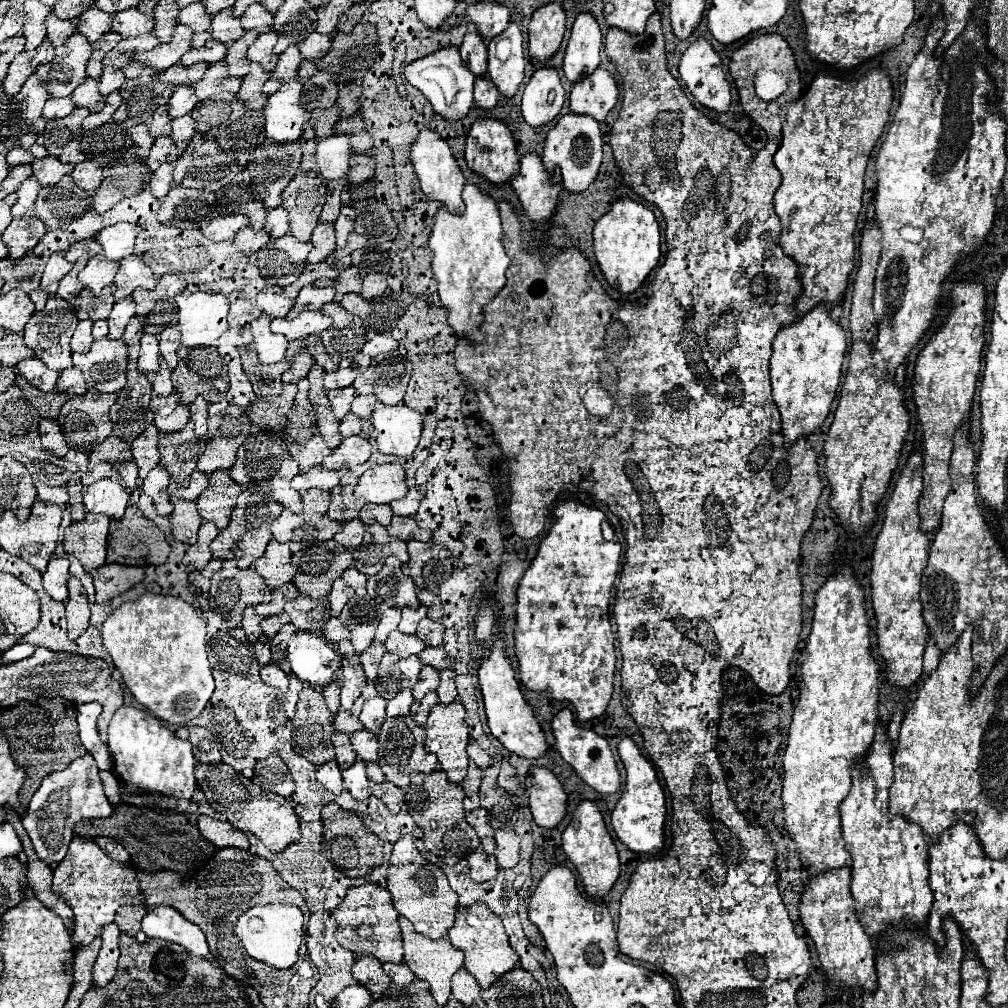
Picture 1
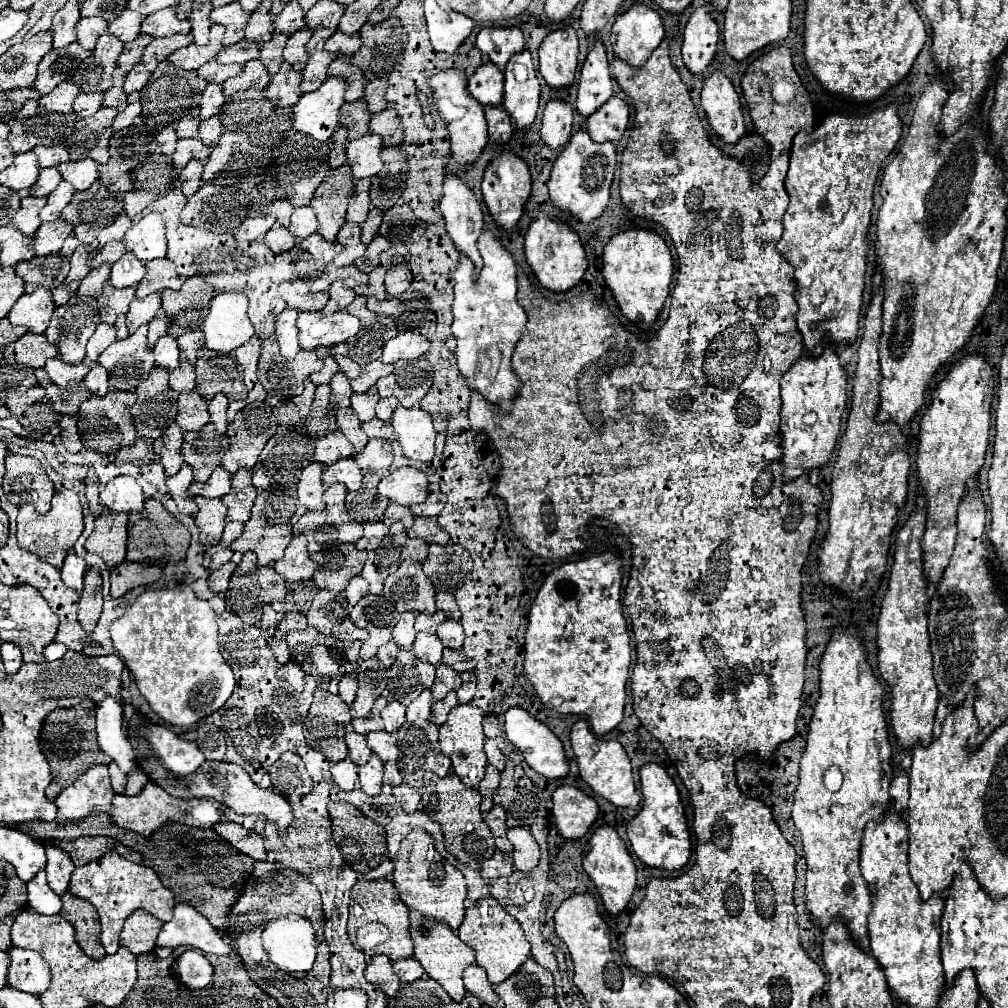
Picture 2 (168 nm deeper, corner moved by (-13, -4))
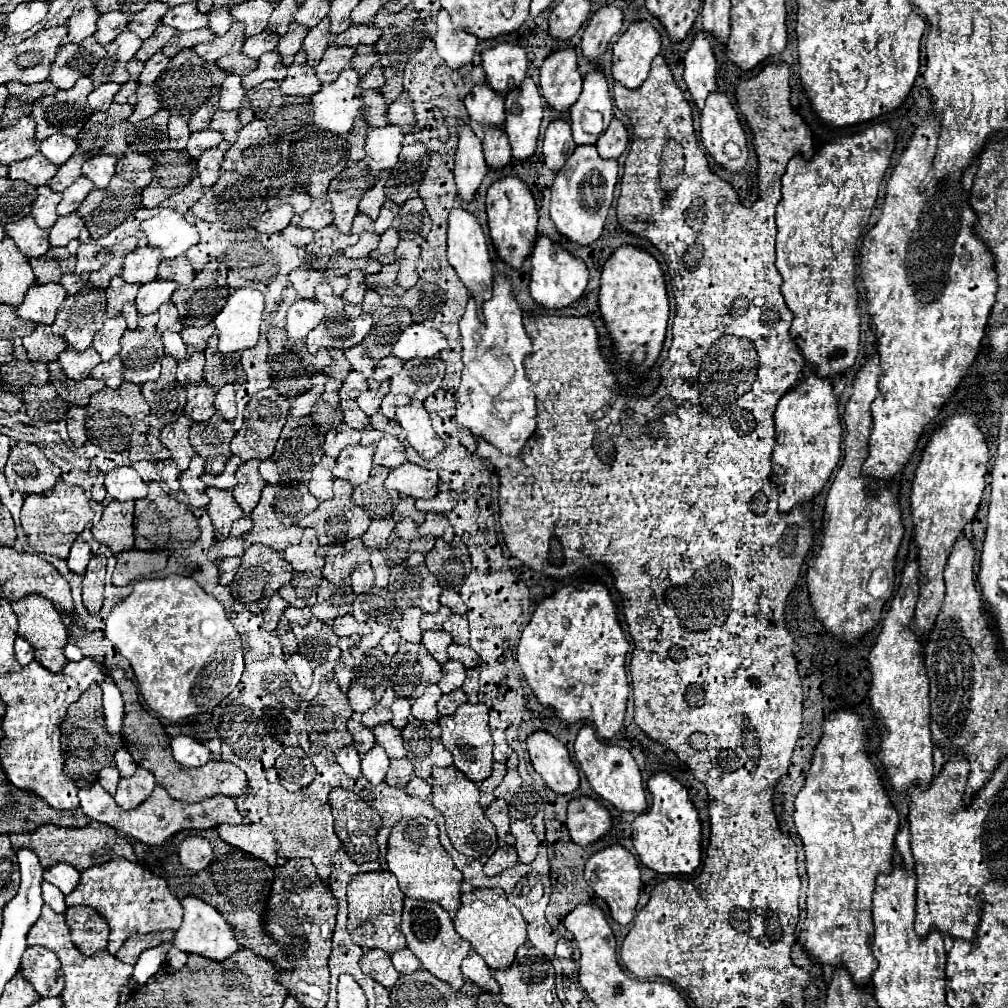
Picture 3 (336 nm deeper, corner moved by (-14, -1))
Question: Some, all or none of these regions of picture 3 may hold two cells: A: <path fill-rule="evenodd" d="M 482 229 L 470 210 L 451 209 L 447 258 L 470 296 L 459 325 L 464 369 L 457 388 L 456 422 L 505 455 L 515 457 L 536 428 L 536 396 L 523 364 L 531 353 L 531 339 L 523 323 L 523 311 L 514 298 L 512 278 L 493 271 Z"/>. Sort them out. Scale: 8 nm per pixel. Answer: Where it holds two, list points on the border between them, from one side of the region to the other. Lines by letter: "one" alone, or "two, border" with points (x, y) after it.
A: two, border (495, 272), (492, 275), (491, 297), (483, 299), (479, 303), (472, 296), (470, 297)

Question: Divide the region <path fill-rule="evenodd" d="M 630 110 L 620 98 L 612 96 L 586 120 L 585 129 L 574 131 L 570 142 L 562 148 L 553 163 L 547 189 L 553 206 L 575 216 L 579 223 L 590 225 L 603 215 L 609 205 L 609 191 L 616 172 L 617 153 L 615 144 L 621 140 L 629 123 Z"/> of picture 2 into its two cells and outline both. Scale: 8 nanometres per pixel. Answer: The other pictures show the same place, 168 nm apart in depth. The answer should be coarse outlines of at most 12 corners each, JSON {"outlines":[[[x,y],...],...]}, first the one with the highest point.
{"outlines":[[[612,96],[586,120],[591,141],[618,143],[628,104]],[[574,131],[553,163],[553,206],[590,225],[609,205],[614,144]]]}

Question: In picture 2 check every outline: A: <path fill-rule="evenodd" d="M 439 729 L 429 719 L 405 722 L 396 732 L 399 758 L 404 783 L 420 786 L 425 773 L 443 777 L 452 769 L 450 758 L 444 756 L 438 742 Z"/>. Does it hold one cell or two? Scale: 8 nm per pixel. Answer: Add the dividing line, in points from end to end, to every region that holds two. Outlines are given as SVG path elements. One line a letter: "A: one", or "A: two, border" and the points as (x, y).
A: one

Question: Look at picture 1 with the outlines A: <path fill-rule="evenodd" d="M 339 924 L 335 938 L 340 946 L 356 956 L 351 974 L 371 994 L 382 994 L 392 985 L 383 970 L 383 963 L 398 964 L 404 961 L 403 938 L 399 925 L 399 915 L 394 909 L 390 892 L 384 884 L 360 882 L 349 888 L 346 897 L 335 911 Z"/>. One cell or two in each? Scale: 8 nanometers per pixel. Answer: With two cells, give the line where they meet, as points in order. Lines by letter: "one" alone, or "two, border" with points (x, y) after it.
A: two, border (356, 956), (372, 954), (382, 963)

